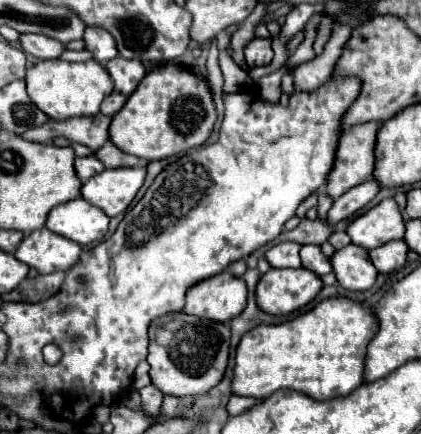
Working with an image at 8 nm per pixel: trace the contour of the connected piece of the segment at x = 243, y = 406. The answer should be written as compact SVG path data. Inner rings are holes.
M232 396L230 402L228 402L228 412L230 412L230 416L236 416L236 414L242 414L242 412L254 408L260 402L262 400L252 400L252 398L244 398L244 396Z

